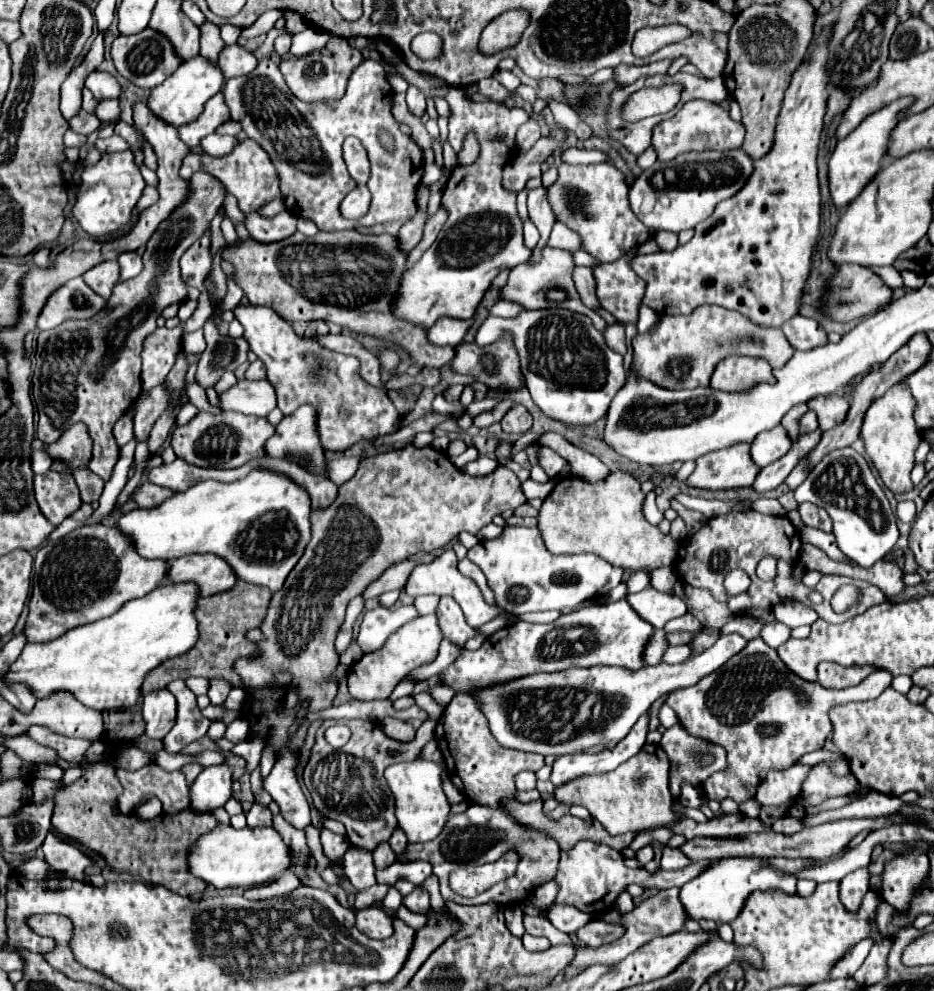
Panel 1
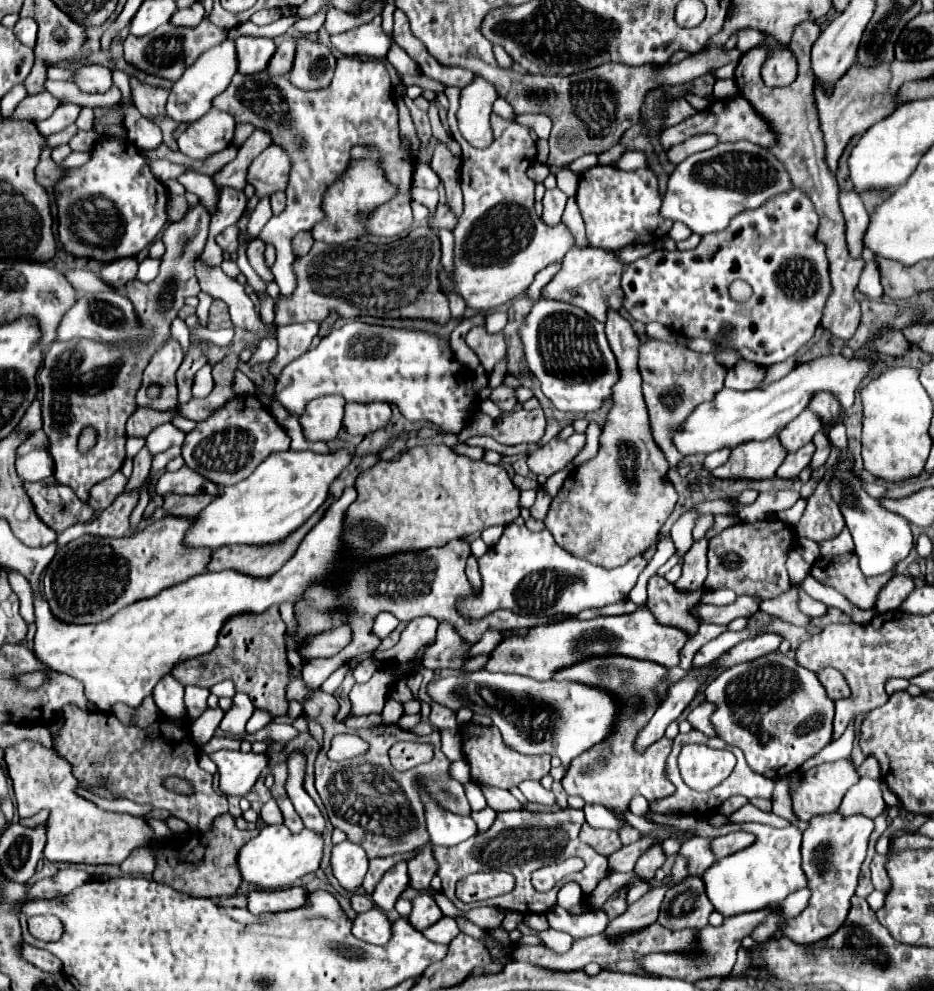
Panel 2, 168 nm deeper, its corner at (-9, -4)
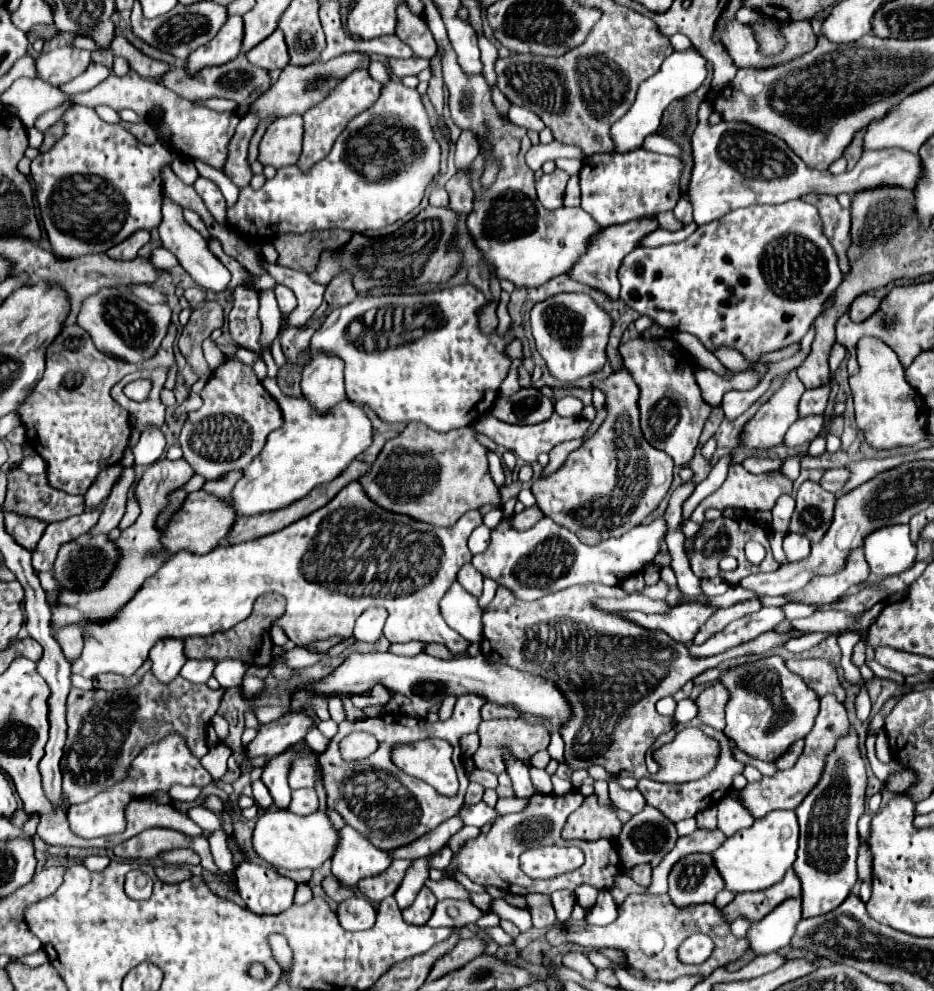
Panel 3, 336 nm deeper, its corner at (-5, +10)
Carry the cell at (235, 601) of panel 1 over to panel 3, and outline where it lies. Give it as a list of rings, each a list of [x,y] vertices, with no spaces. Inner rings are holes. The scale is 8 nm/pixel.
[[[264,594],[262,598],[256,600],[254,612],[252,612],[242,624],[236,624],[234,628],[230,628],[230,630],[226,630],[226,632],[218,632],[218,634],[208,636],[208,638],[190,638],[190,640],[184,640],[184,654],[186,654],[186,658],[194,658],[194,660],[214,658],[216,662],[226,660],[226,658],[234,658],[234,660],[240,658],[240,660],[246,662],[246,664],[252,664],[252,660],[254,660],[254,664],[260,664],[260,662],[262,662],[260,650],[262,650],[262,646],[270,640],[268,630],[272,628],[272,622],[282,616],[284,606],[286,606],[284,596]]]

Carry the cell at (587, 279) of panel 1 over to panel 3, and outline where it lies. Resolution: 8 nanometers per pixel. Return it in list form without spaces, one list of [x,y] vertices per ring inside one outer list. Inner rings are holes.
[[[620,366],[598,388],[606,396],[606,420],[598,432],[574,450],[550,476],[532,484],[532,494],[544,516],[574,532],[584,544],[622,536],[652,514],[672,484],[672,460],[648,444],[640,430],[638,384],[626,366]]]

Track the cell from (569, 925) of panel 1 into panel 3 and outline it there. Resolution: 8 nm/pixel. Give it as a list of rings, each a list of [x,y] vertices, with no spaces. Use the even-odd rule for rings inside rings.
[[[600,890],[598,892],[598,900],[594,904],[594,908],[588,912],[588,914],[594,914],[592,916],[592,922],[598,924],[598,926],[604,926],[604,924],[610,924],[614,920],[614,914],[616,914],[616,904],[610,896],[608,890]]]

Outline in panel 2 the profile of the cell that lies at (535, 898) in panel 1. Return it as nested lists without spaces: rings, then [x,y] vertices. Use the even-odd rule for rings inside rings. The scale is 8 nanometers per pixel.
[[[574,882],[562,886],[557,894],[557,905],[567,910],[573,906],[582,904],[582,902],[584,902],[584,892]]]

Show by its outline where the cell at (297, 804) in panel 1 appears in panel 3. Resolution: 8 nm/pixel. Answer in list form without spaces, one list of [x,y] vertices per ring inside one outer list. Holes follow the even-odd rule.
[[[302,788],[292,792],[292,802],[290,802],[290,812],[298,816],[308,816],[318,810],[318,796],[312,788]]]

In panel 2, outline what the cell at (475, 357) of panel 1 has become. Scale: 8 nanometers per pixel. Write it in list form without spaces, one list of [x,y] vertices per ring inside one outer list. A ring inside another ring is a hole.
[[[472,328],[466,334],[466,344],[474,350],[480,358],[480,364],[490,374],[492,368],[506,356],[506,342],[504,334],[488,334],[486,328]]]

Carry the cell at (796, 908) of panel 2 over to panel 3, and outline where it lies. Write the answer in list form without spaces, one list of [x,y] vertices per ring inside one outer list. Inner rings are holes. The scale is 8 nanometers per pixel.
[[[790,898],[778,904],[778,908],[766,914],[758,924],[752,924],[746,934],[746,940],[750,940],[750,950],[756,956],[764,956],[788,946],[794,926],[800,922],[800,910],[800,898]]]

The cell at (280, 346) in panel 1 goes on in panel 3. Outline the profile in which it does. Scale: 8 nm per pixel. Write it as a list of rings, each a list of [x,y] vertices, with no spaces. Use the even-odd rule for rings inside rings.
[[[164,196],[164,206],[162,206],[162,222],[158,226],[160,232],[160,240],[162,246],[166,250],[170,250],[180,266],[192,276],[192,280],[202,288],[202,290],[212,290],[212,292],[228,292],[228,284],[230,284],[230,272],[228,268],[208,250],[208,242],[202,238],[200,232],[196,232],[190,224],[186,224],[186,220],[182,218],[180,206],[174,204],[170,198]]]

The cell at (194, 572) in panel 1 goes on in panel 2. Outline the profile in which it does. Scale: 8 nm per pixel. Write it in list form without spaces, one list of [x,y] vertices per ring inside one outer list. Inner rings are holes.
[[[328,496],[326,498],[326,502],[310,516],[310,520],[304,524],[304,526],[300,526],[298,530],[294,530],[288,538],[284,538],[284,540],[280,540],[280,542],[276,542],[276,544],[266,544],[266,546],[248,546],[248,544],[234,544],[234,546],[222,546],[222,548],[218,548],[218,550],[214,550],[212,552],[212,560],[210,560],[210,564],[208,564],[208,570],[210,572],[220,572],[220,570],[238,570],[238,572],[244,572],[244,574],[254,574],[254,576],[258,576],[258,578],[268,578],[270,574],[274,574],[276,570],[278,570],[278,566],[284,566],[284,562],[294,554],[294,550],[298,548],[298,544],[302,542],[302,538],[304,538],[304,534],[324,516],[324,512],[330,508],[330,504],[334,502],[334,498],[332,496]]]

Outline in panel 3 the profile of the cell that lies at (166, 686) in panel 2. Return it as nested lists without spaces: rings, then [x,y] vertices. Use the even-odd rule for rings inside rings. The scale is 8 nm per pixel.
[[[160,640],[150,650],[150,660],[152,660],[152,674],[162,684],[170,684],[170,680],[174,680],[180,668],[186,664],[182,640]]]

